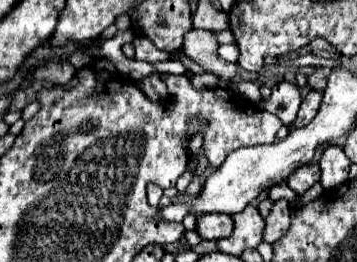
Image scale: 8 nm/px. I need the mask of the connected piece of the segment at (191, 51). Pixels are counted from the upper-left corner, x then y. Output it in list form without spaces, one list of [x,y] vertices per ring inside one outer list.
[[[191,29],[185,35],[183,53],[191,61],[201,65],[205,71],[217,75],[221,79],[221,85],[227,87],[231,83],[231,79],[237,75],[237,65],[235,63],[227,63],[225,59],[221,59],[217,49],[219,49],[219,43],[217,43],[217,39],[213,37],[211,31]]]

